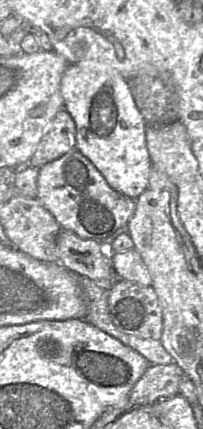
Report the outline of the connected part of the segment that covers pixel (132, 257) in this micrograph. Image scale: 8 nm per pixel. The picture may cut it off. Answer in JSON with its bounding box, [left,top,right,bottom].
[110,248,151,286]

